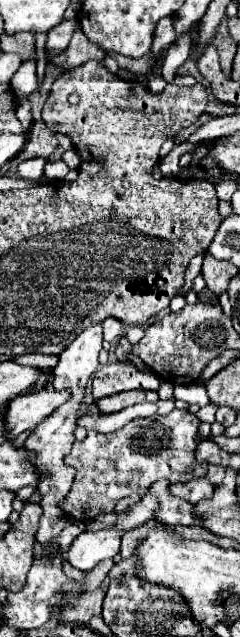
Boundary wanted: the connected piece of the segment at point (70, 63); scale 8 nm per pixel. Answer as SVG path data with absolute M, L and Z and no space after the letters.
M76 30L68 48L60 54L50 54L46 52L46 60L54 66L60 66L64 70L68 68L76 68L88 60L102 60L106 56L106 52L98 46L94 46L92 42L86 40L86 36L82 34L82 30Z

